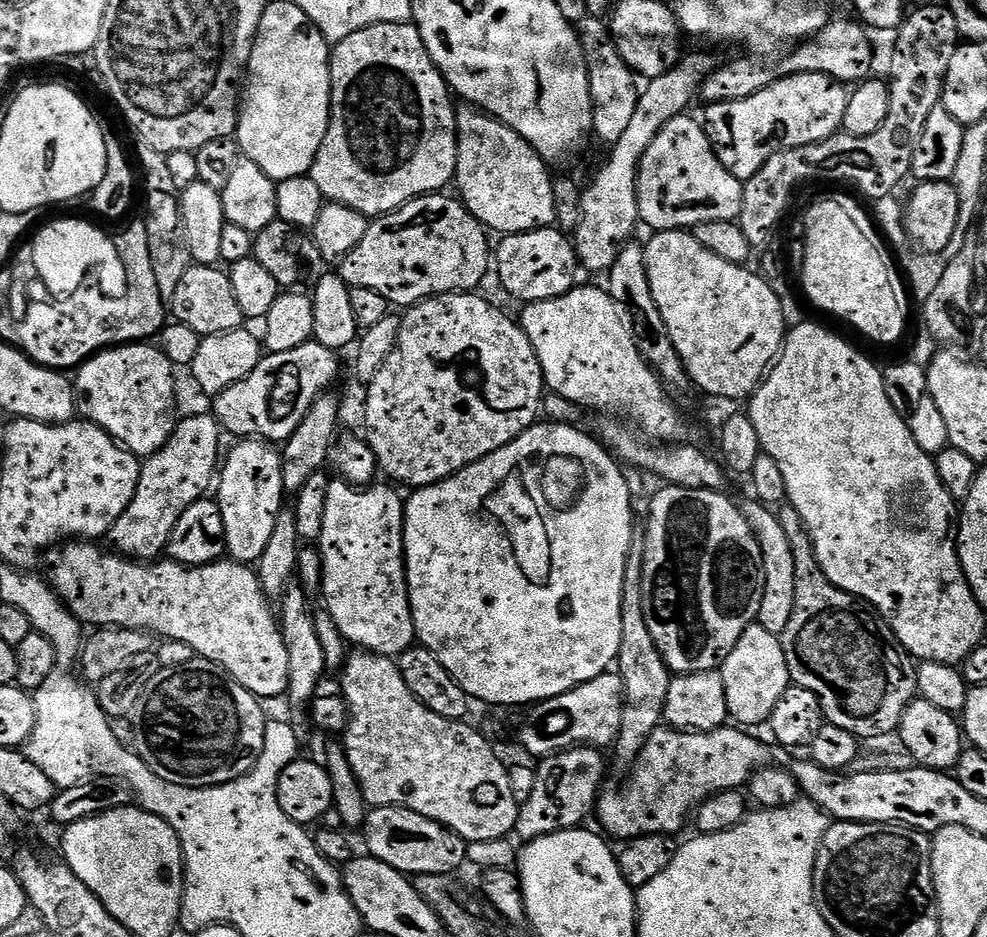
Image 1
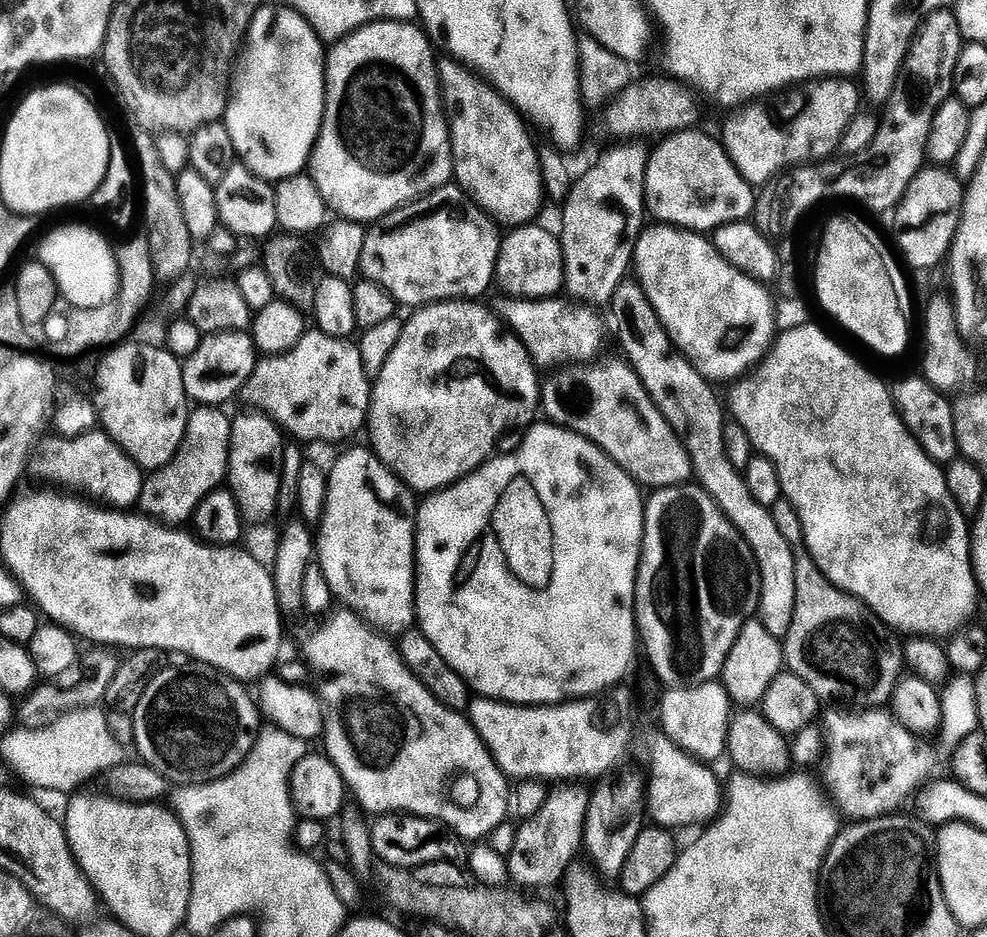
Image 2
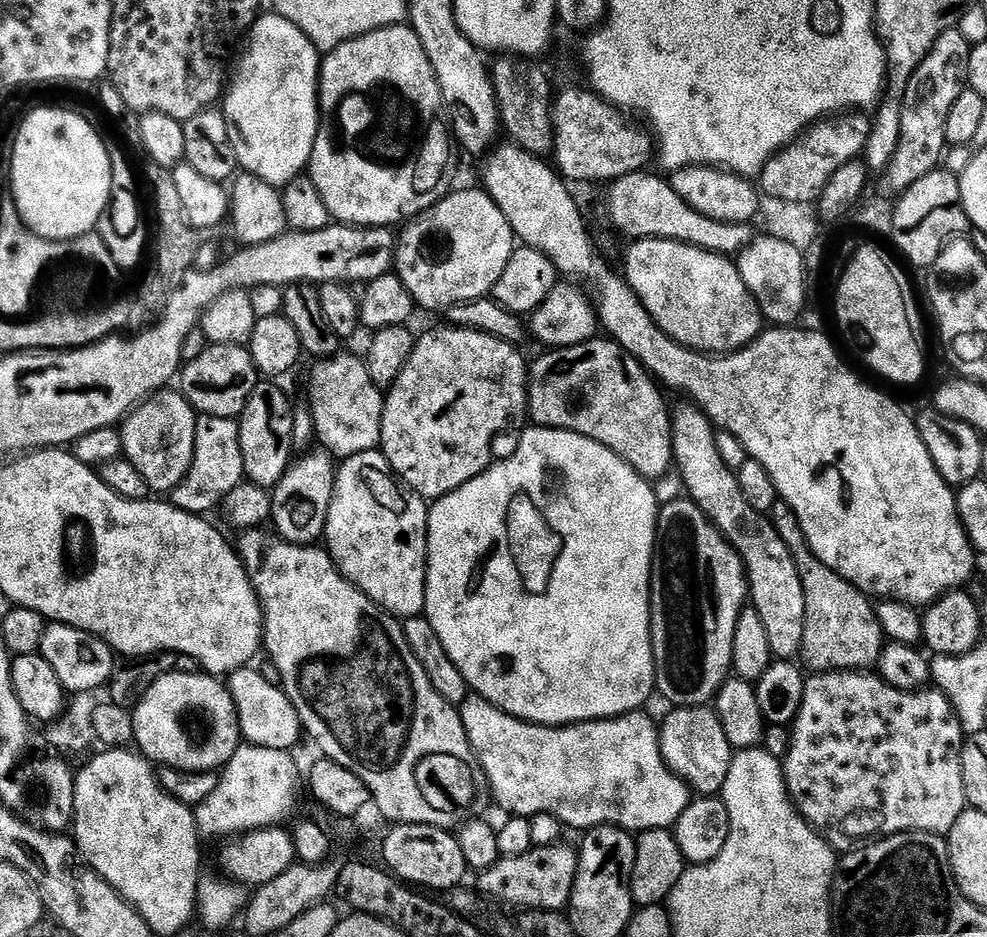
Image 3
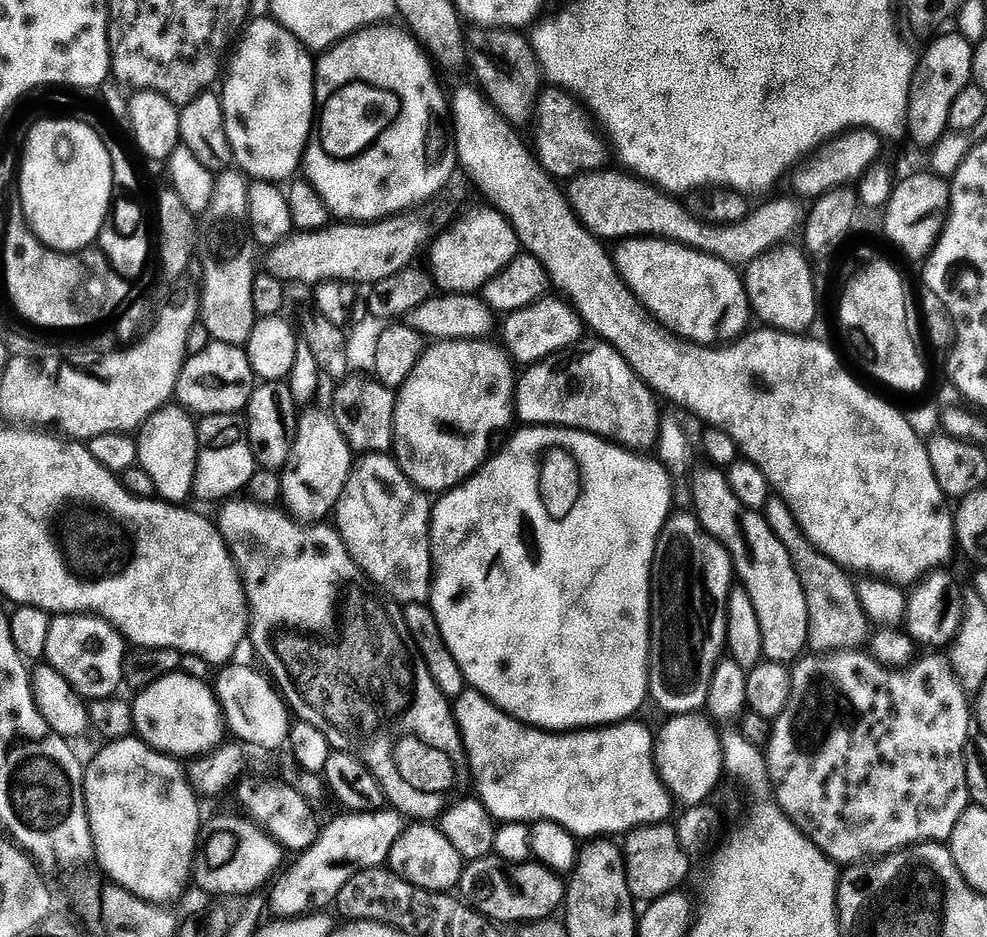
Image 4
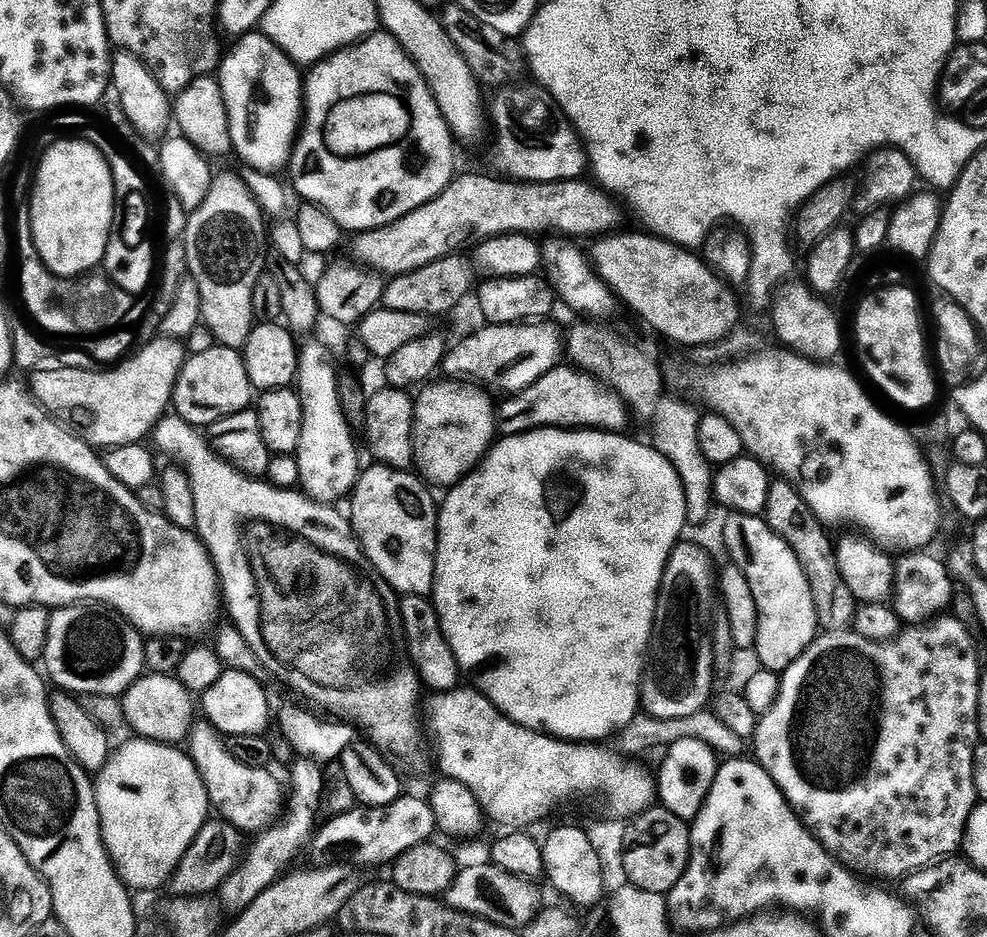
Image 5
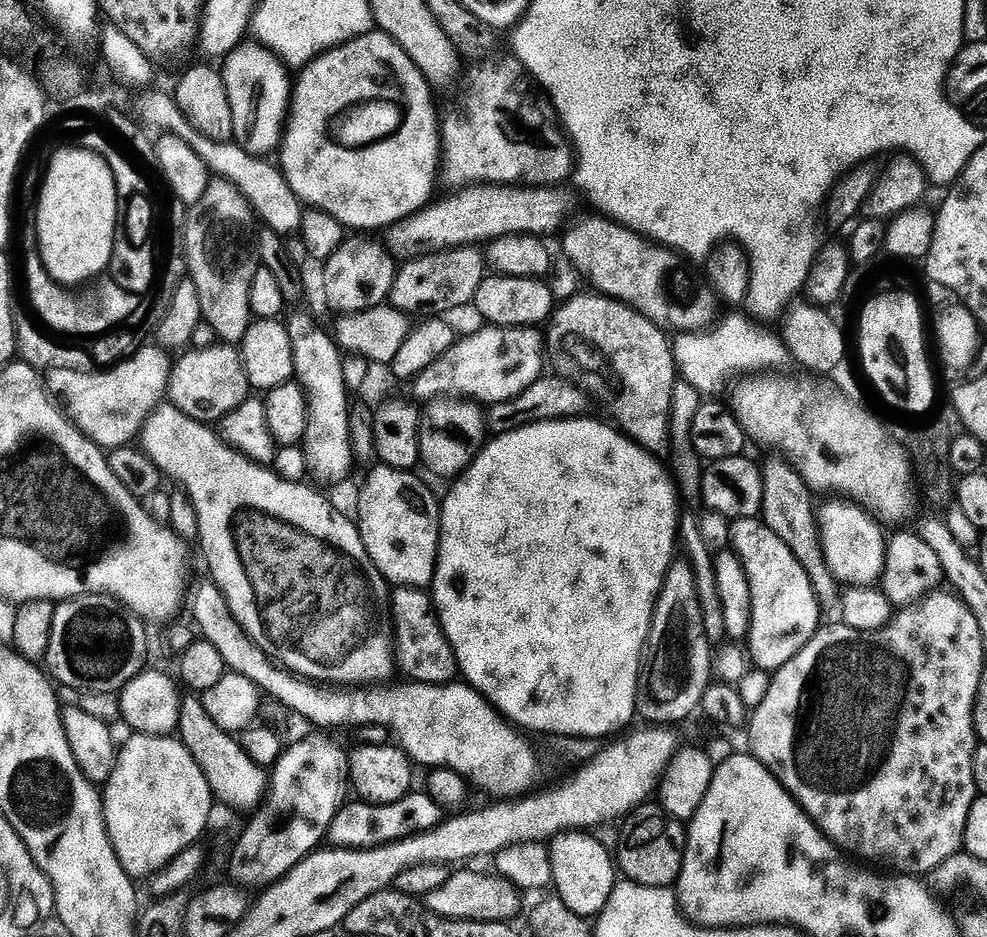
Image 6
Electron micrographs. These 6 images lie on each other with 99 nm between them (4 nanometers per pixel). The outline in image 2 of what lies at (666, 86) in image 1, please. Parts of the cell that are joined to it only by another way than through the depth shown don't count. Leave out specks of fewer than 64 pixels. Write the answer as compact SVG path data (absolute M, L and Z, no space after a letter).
M616 148L608 152L593 168L585 170L573 183L567 200L563 201L564 218L558 227L560 245L564 251L564 288L573 296L573 301L581 300L581 305L612 304L616 291L623 280L629 279L630 269L636 258L636 243L643 234L646 221L646 170L649 153L634 152Z

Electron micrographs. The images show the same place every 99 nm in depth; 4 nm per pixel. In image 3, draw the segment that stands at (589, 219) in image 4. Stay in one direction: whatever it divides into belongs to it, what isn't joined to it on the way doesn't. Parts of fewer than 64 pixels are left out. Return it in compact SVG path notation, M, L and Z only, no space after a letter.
M641 170L631 172L622 178L611 181L607 185L608 193L604 196L604 212L608 220L620 232L625 232L628 238L647 238L650 240L677 240L690 246L698 246L707 252L717 252L719 256L735 257L754 239L753 225L727 224L722 222L715 215L707 211L699 212L689 206L680 195L672 189L671 183L660 176L651 176L651 171Z

